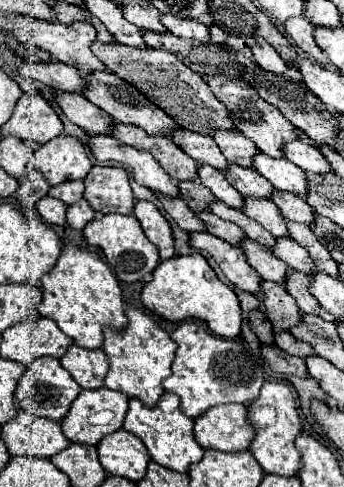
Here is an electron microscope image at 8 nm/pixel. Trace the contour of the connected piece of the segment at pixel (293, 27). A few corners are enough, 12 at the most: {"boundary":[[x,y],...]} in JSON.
{"boundary":[[305,17],[289,19],[287,33],[315,61],[327,63]]}

